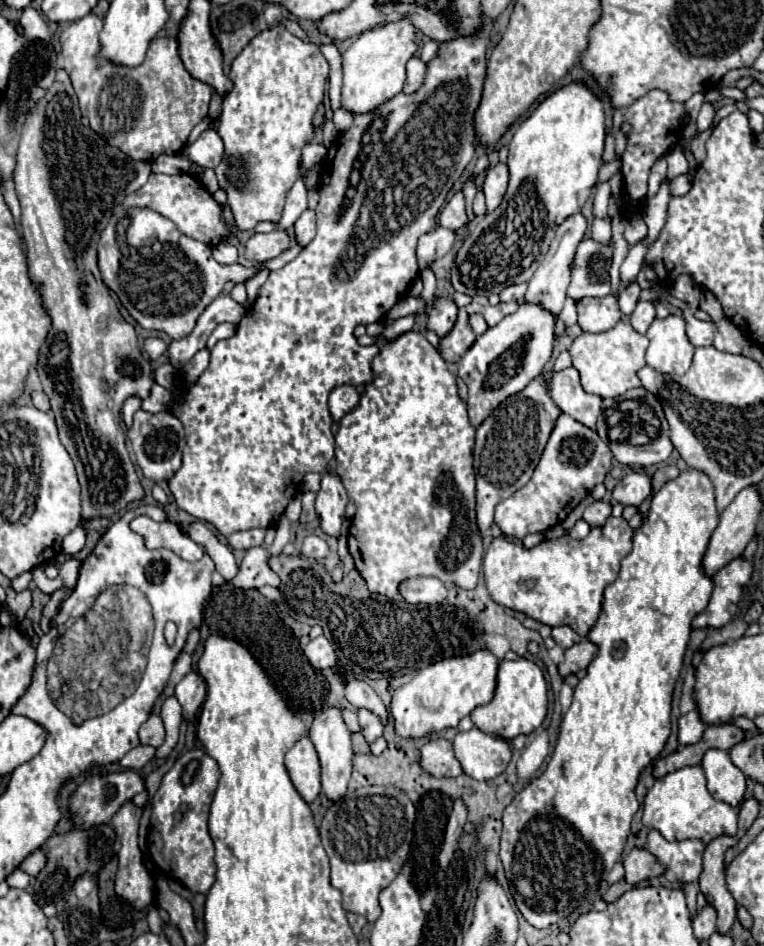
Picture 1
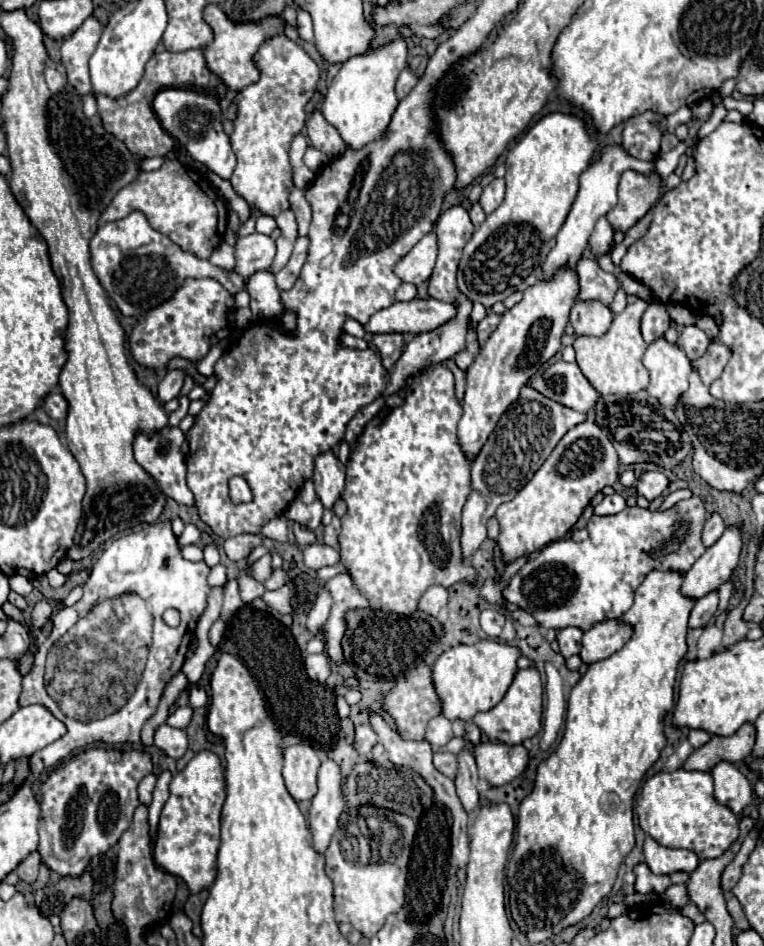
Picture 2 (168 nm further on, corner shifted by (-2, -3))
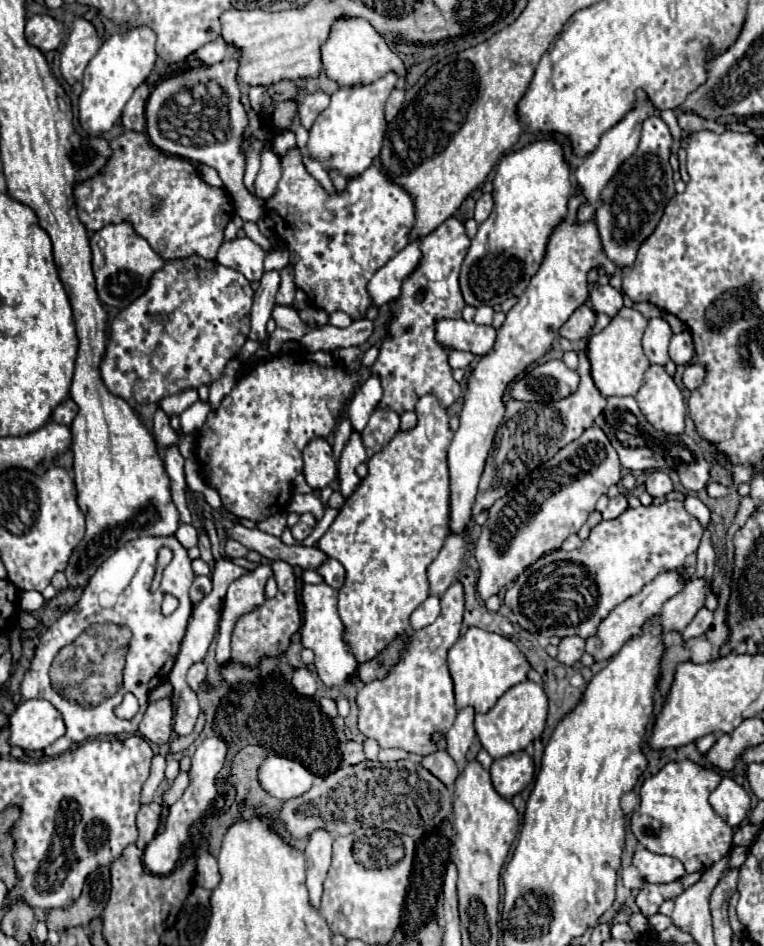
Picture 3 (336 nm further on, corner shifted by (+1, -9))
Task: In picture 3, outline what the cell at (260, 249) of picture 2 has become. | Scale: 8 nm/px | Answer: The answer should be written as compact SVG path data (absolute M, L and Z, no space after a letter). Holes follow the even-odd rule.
M248 237L224 241L216 255L216 261L220 265L240 271L248 281L258 281L262 277L264 259L266 259L266 251Z

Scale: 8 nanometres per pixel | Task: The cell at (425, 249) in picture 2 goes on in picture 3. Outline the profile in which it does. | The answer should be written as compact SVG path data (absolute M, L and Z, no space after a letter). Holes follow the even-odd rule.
M412 241L382 269L378 269L370 279L370 283L366 285L372 305L380 307L394 301L400 295L402 281L418 267L418 263L420 263L420 249L418 243Z

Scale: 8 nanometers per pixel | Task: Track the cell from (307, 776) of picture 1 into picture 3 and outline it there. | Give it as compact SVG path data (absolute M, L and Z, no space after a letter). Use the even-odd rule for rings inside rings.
M270 755L258 769L256 779L268 795L288 801L306 793L312 787L314 775L292 759Z

